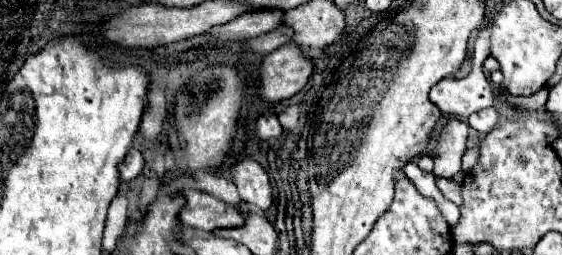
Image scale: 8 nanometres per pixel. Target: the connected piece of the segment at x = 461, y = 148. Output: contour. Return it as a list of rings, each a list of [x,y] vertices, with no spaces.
[[[449,120],[441,130],[439,138],[433,142],[433,174],[441,178],[453,178],[461,170],[461,156],[465,152],[469,126],[463,120]]]

